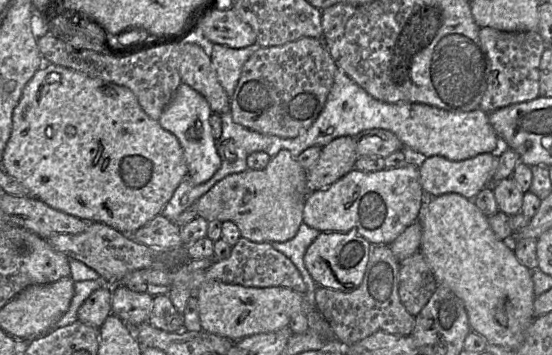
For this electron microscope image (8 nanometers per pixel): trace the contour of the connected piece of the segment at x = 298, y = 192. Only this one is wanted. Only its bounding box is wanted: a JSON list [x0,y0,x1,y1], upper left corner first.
[195,150,309,243]

